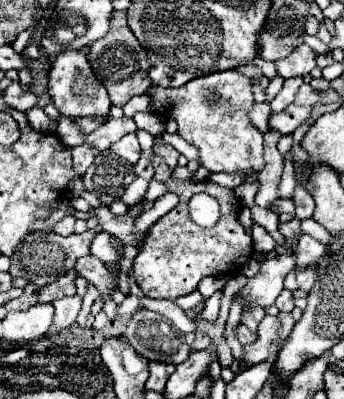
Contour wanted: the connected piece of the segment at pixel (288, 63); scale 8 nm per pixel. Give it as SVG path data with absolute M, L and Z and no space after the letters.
M300 44L286 58L276 62L276 72L282 78L306 76L316 66L316 56L318 56L318 52L314 52L308 44Z

